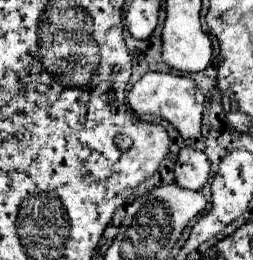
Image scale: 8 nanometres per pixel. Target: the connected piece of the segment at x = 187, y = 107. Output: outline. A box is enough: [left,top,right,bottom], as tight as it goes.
[129,72,205,142]

